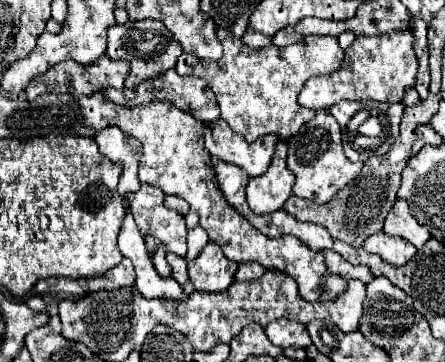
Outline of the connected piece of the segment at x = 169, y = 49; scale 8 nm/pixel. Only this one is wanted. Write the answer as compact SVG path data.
M143 19L143 21L127 21L125 25L111 25L107 31L107 57L129 61L129 77L125 79L125 87L139 85L147 77L157 77L165 69L175 67L181 51L181 45L173 39L173 35L165 29L161 21Z

